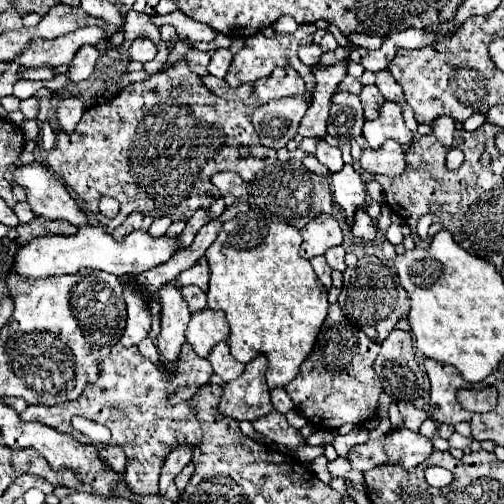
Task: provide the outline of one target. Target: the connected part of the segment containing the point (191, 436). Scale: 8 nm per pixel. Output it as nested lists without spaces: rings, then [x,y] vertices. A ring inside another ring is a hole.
[[[184,342],[174,368],[168,368],[168,372],[176,372],[176,378],[172,380],[164,378],[162,368],[150,362],[148,358],[144,358],[136,346],[126,348],[122,344],[116,344],[110,356],[98,362],[96,382],[88,384],[78,400],[53,406],[30,404],[20,414],[20,418],[26,422],[40,422],[58,428],[60,432],[66,434],[74,432],[70,422],[74,416],[88,418],[102,426],[110,426],[114,446],[120,446],[128,456],[126,482],[130,484],[134,494],[142,494],[142,496],[158,494],[158,476],[170,450],[174,450],[176,446],[196,446],[202,440],[202,430],[190,404],[184,402],[172,406],[168,402],[168,394],[172,394],[180,382],[194,384],[194,386],[208,384],[212,376],[212,368],[206,358],[196,356],[190,344]]]

